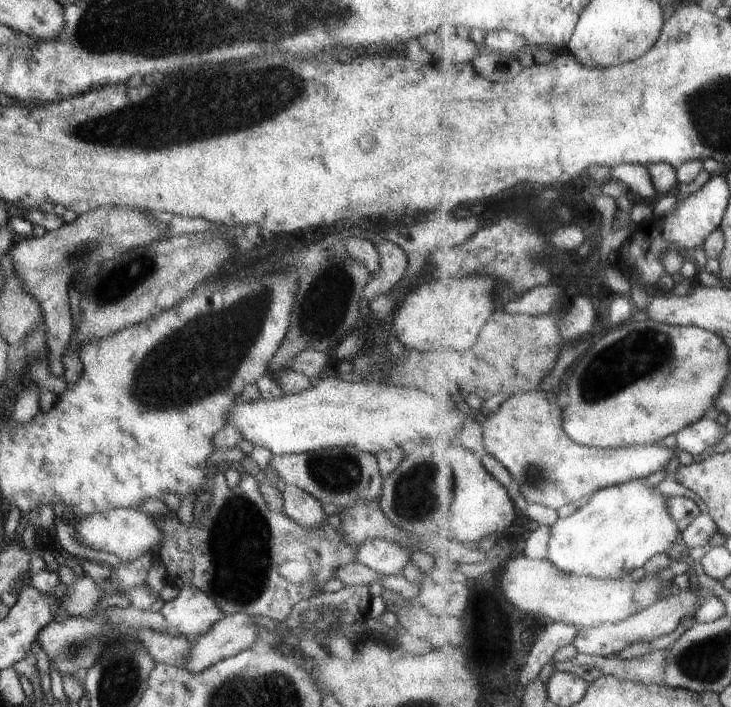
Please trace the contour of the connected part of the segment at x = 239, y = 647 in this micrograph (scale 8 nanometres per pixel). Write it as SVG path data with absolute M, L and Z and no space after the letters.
M226 615L212 626L212 630L194 639L183 669L198 674L217 662L250 649L258 640L258 628L256 616Z

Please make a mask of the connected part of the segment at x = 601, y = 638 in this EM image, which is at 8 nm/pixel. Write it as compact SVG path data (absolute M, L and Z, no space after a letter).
M689 588L674 593L671 597L666 597L658 602L656 606L650 606L648 610L644 610L642 614L636 614L634 618L628 618L626 622L620 624L604 624L600 628L583 628L578 634L578 638L574 640L574 646L579 653L588 655L600 655L611 657L612 655L620 655L622 650L626 650L632 644L638 642L652 642L662 636L668 636L672 632L676 632L682 627L682 620L686 617L693 618L701 606L715 595L710 595L708 588Z

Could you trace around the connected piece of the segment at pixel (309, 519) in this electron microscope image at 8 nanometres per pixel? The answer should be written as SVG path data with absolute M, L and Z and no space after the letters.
M285 486L281 496L284 500L283 513L300 528L318 528L327 524L327 516L318 502L307 492L296 486Z

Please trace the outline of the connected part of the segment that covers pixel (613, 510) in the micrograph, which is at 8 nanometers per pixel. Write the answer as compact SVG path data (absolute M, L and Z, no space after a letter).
M630 481L625 485L610 486L598 493L594 493L593 500L552 528L550 534L550 554L548 560L566 574L572 576L592 576L594 578L625 578L630 576L636 568L643 568L644 564L658 554L669 554L675 545L684 543L683 531L670 512L672 496L664 495L656 490L657 486L648 486L642 482Z

